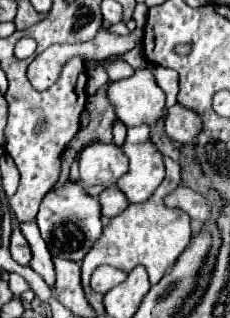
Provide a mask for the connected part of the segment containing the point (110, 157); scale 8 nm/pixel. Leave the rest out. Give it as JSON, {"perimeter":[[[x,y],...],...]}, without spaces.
{"perimeter":[[[92,143],[80,153],[78,167],[84,185],[114,187],[118,177],[128,171],[128,159],[114,143]]]}

